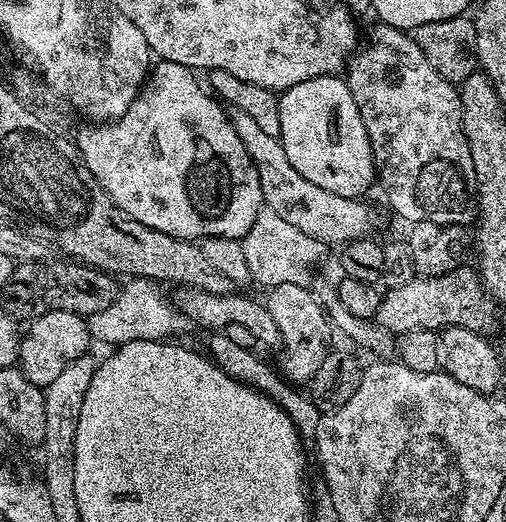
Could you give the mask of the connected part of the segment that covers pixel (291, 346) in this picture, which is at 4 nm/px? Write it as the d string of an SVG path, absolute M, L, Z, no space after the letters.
M292 282L291 284L279 284L272 287L268 291L269 298L264 299L267 312L271 312L271 317L275 320L275 324L281 333L279 343L280 349L285 349L285 355L279 361L279 370L284 377L288 378L294 384L307 384L315 376L315 372L319 372L319 364L323 364L325 355L330 353L329 346L329 330L331 331L331 323L329 315L324 305L317 303L317 298L311 291L300 282Z

